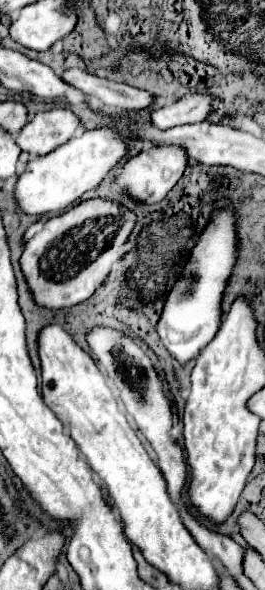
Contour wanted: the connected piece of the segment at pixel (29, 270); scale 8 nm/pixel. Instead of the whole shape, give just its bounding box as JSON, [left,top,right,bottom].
[21,199,137,309]

